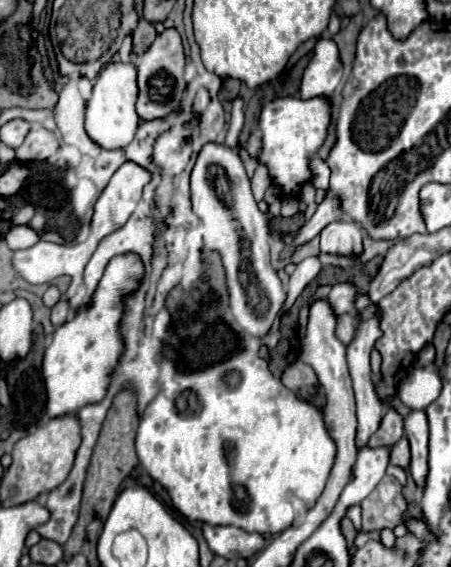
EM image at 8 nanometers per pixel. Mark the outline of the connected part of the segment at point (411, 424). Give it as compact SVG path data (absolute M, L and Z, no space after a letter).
M423 409L411 411L403 417L403 429L409 439L411 447L411 463L409 471L415 479L415 483L421 487L425 483L425 471L427 471L427 443L429 443L429 429L427 429L427 415Z

